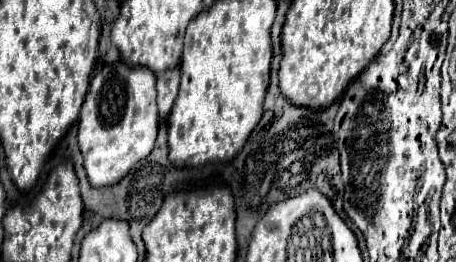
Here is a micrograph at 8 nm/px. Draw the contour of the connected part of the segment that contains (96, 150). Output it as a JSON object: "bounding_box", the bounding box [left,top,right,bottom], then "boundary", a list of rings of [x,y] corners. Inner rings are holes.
{"bounding_box":[79,62,157,186],"boundary":[[[123,62],[103,66],[91,80],[79,116],[79,148],[91,186],[109,186],[129,174],[129,170],[149,156],[157,138],[155,74],[145,68],[129,68]]]}

